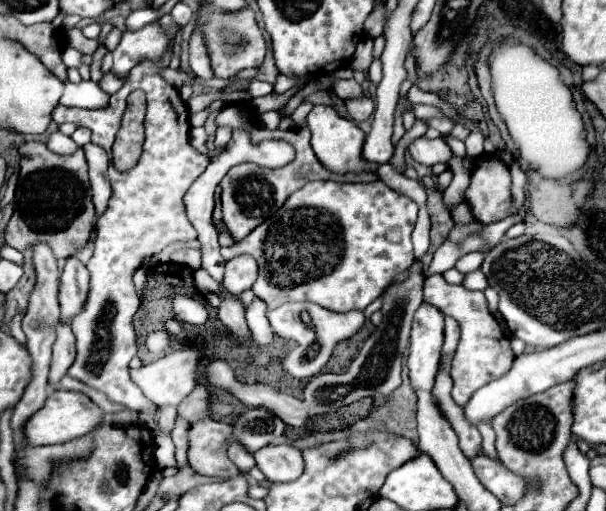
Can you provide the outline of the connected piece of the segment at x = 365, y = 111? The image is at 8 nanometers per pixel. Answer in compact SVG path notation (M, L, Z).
M369 96L351 98L351 100L343 100L343 102L345 102L345 106L349 110L349 116L353 120L357 120L357 118L369 118L373 114L373 110L375 110L375 104L373 104L373 100Z

